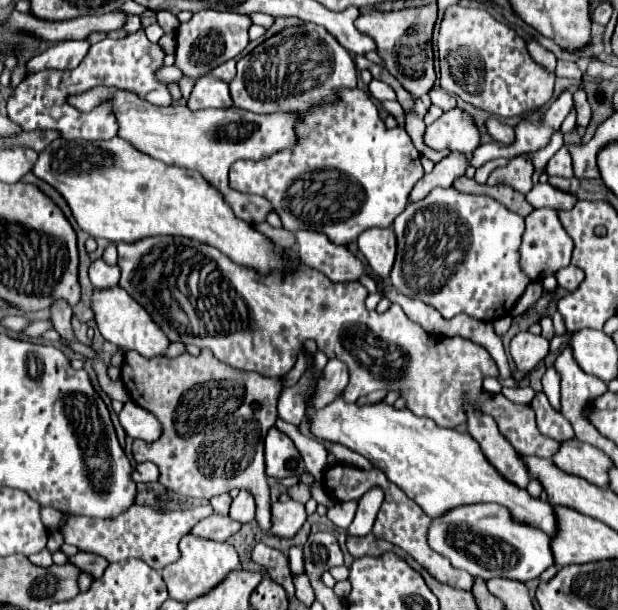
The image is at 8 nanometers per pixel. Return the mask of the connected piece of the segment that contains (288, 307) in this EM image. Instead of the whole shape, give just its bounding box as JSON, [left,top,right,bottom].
[116,236,558,458]

